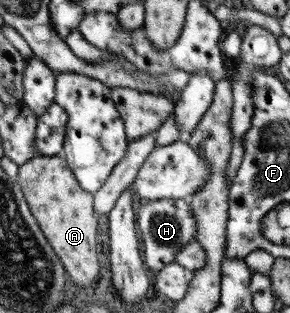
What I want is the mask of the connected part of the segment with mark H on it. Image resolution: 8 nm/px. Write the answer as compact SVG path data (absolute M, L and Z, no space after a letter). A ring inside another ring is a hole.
M168 199L143 200L138 214L136 226L144 244L145 266L154 273L161 272L162 267L175 262L177 252L197 238L197 222L189 200Z

